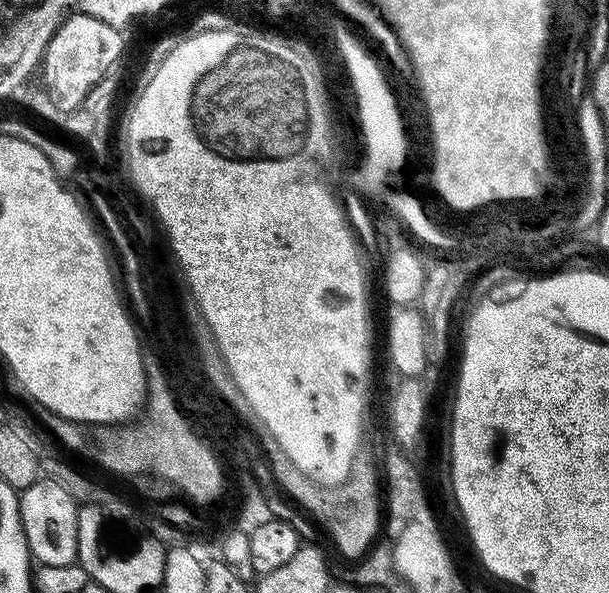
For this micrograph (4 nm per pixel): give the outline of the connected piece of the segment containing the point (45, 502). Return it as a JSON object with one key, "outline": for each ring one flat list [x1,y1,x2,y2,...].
{"outline":[[44,476,19,491,20,519,26,536,28,553,39,565,62,568,76,562,78,556,78,502,60,481]]}

